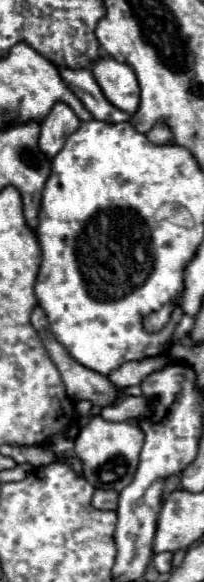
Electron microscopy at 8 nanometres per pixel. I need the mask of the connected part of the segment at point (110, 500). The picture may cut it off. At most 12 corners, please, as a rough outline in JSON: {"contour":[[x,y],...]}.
{"contour":[[95,490],[93,506],[115,510],[119,502],[117,492]]}

